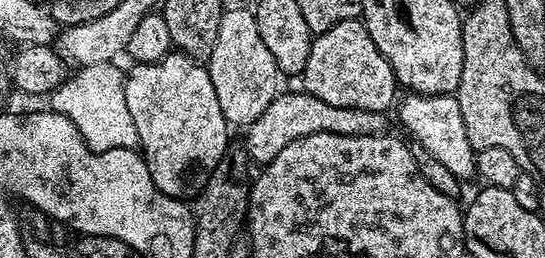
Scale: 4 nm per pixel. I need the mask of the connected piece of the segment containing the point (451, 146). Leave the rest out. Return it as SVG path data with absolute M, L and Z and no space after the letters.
M409 92L407 96L404 102L399 102L400 121L412 132L411 140L430 151L430 155L434 155L434 159L439 159L455 177L475 178L477 150L473 149L466 135L466 123L462 123L462 107L458 107L455 96L447 93L426 95L413 92Z

